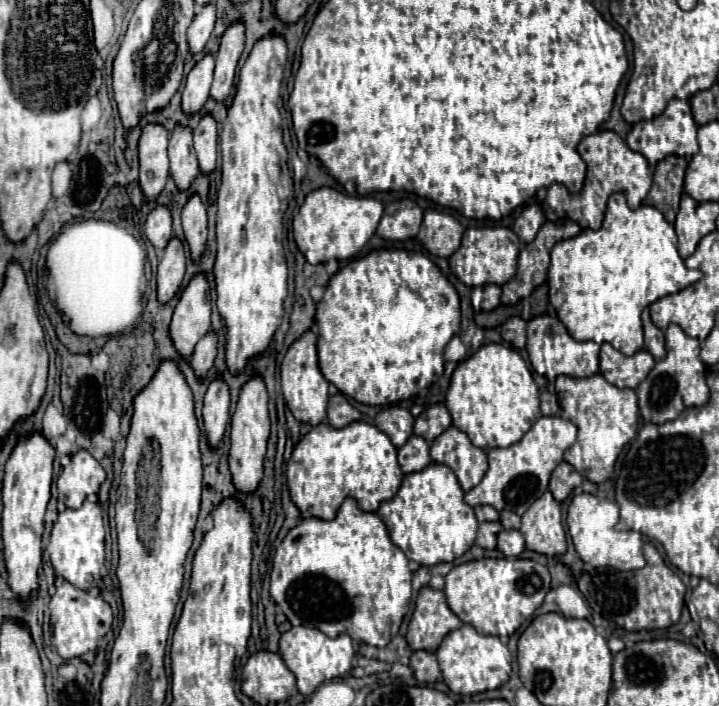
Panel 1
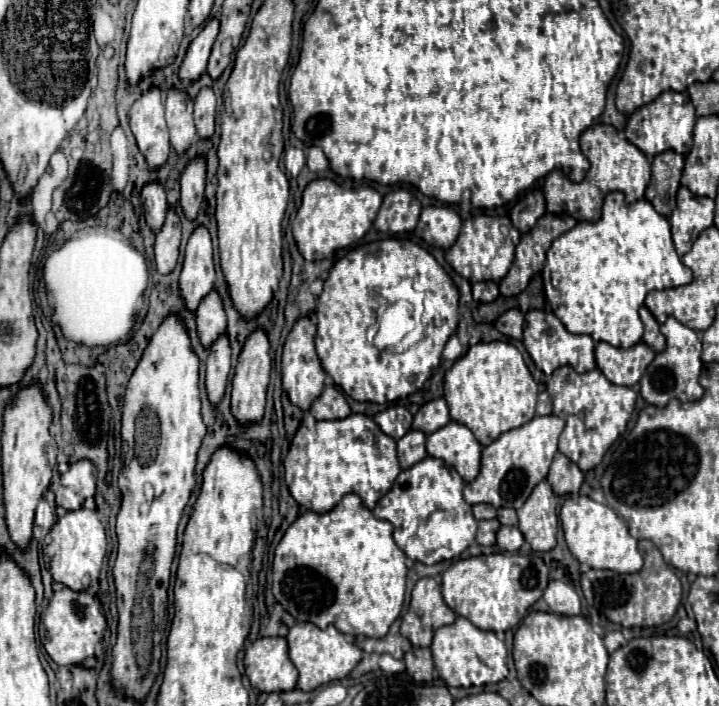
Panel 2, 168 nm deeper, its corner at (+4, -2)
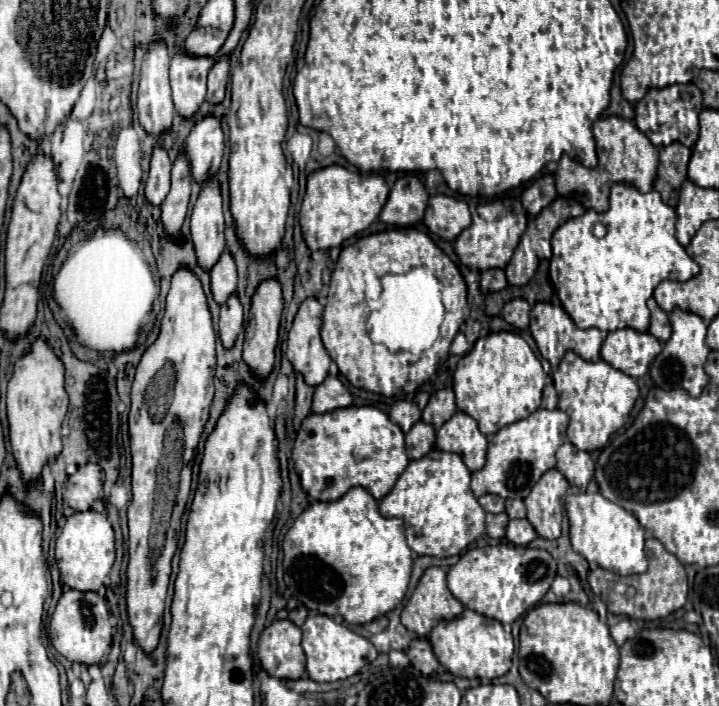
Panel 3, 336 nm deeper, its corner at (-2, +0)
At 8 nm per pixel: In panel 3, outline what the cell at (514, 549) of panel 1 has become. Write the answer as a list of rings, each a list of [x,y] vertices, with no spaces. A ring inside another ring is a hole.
[[[512,519],[508,523],[506,539],[512,541],[514,545],[528,545],[536,537],[538,537],[538,533],[534,531],[534,527],[530,525],[528,519]]]

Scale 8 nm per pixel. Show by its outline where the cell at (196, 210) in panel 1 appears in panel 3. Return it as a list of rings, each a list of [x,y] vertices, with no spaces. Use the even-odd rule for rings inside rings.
[[[206,115],[202,121],[198,121],[192,127],[184,147],[192,165],[194,181],[204,183],[208,177],[216,175],[224,151],[224,133],[220,119]]]

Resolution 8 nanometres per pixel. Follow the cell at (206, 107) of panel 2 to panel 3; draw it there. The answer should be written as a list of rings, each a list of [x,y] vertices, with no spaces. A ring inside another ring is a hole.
[[[224,55],[220,57],[210,73],[208,73],[208,95],[206,99],[210,103],[220,103],[224,99],[224,89],[226,89],[226,81],[228,81],[228,69],[230,69],[230,57]]]

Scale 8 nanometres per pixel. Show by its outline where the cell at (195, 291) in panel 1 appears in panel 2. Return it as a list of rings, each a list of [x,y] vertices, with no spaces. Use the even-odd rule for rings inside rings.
[[[196,227],[188,245],[184,267],[180,275],[180,295],[188,311],[196,311],[198,303],[212,291],[214,283],[214,261],[212,261],[212,241],[206,227]]]

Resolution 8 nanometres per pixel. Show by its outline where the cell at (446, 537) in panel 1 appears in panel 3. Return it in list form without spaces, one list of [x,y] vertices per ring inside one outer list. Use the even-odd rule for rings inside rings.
[[[432,449],[428,455],[410,461],[394,489],[380,501],[384,517],[402,517],[408,547],[418,555],[458,555],[484,533],[486,511],[470,489],[470,471],[458,453]]]

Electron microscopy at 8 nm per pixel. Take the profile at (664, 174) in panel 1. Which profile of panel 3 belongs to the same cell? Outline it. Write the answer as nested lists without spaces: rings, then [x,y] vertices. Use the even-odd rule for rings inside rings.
[[[672,143],[668,147],[660,149],[660,167],[658,177],[654,181],[654,189],[662,195],[662,201],[670,207],[676,207],[680,185],[686,179],[686,167],[690,159],[690,149]]]

